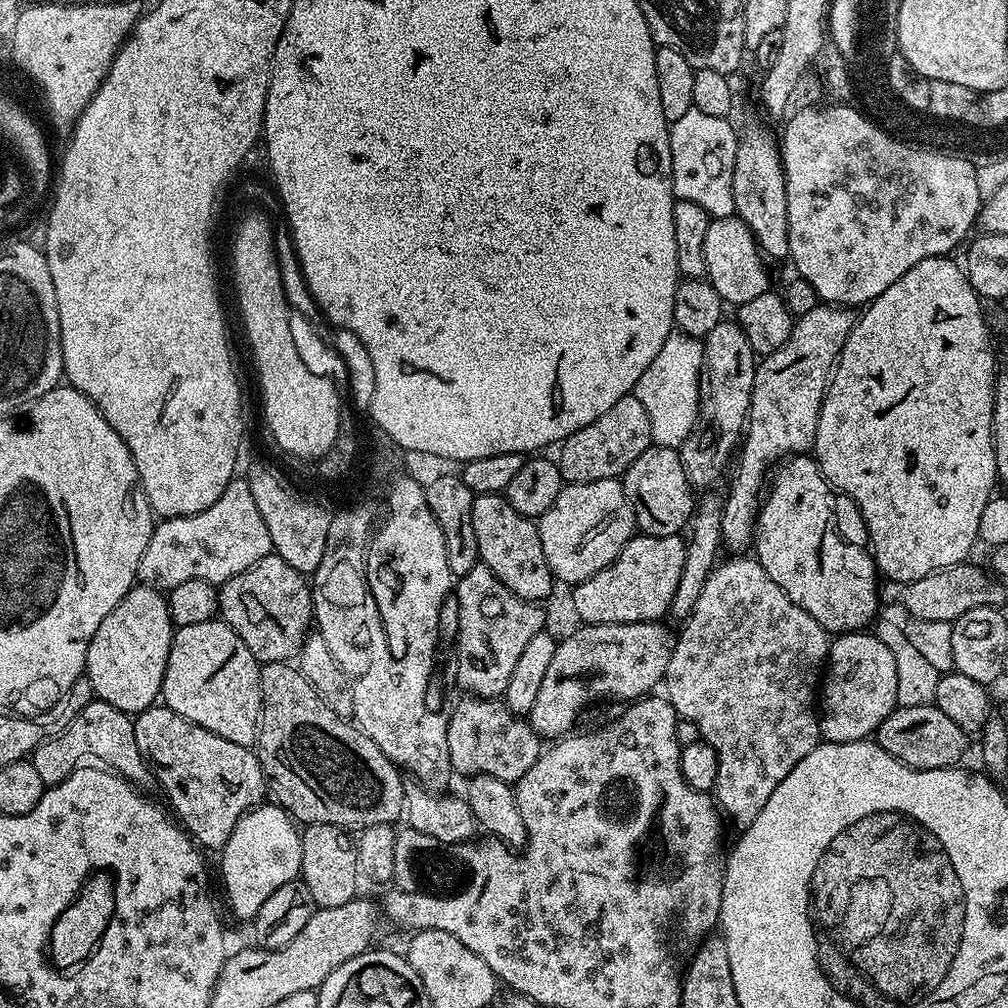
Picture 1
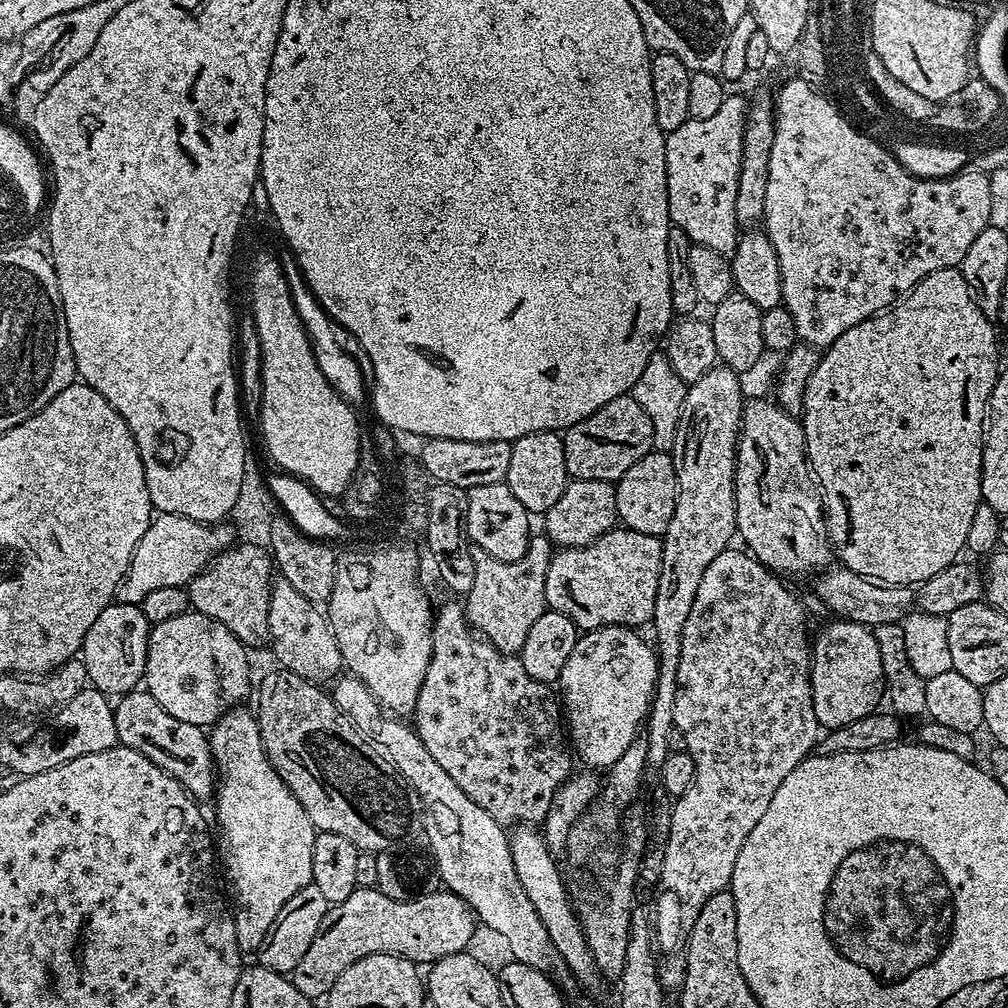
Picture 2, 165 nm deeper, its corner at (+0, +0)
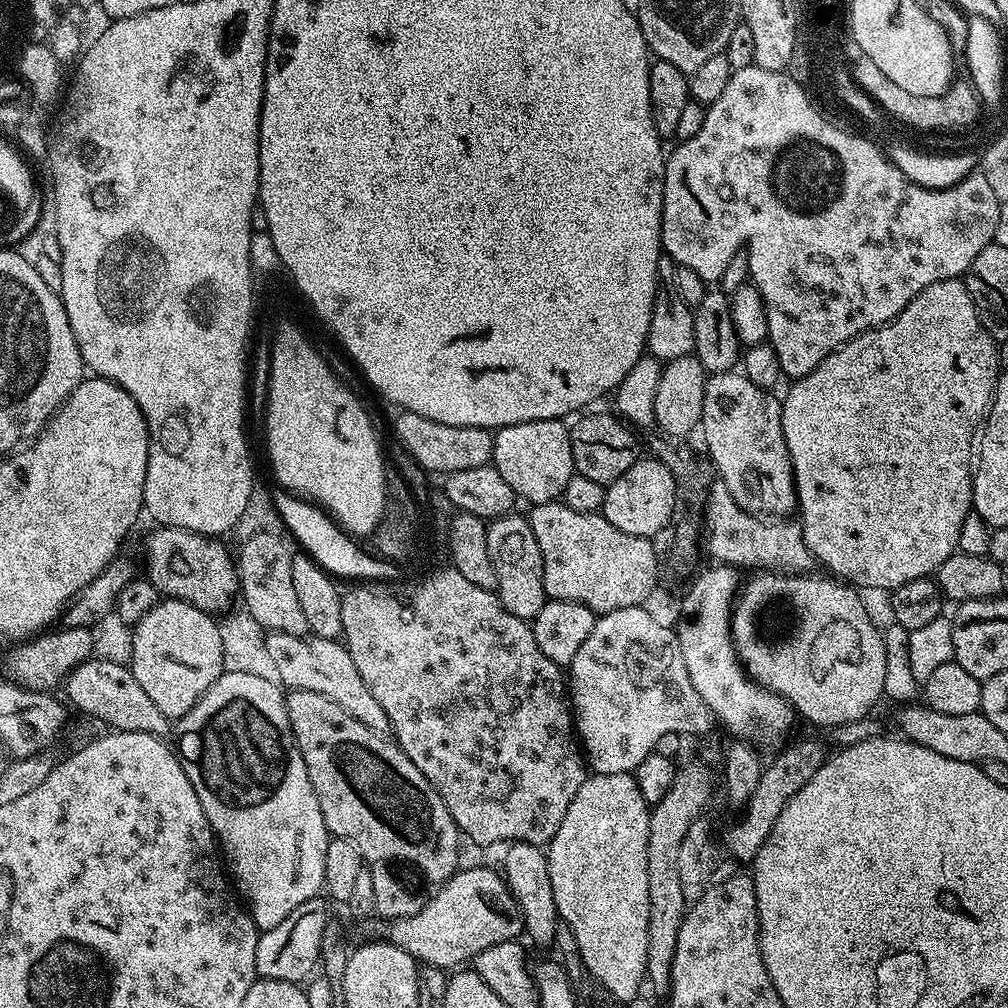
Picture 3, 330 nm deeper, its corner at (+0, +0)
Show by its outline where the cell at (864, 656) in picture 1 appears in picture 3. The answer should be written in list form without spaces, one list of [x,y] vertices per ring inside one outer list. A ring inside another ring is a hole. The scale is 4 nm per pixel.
[[[756,570],[752,576],[743,581],[742,591],[737,595],[732,605],[732,644],[736,647],[736,657],[743,664],[745,671],[771,692],[777,692],[782,698],[786,698],[792,705],[797,717],[809,720],[812,724],[820,724],[824,728],[832,728],[835,724],[854,722],[856,719],[867,717],[872,707],[884,696],[884,683],[886,682],[886,650],[884,649],[884,637],[881,629],[876,629],[874,621],[868,617],[868,608],[855,587],[841,582],[831,574],[816,576],[817,574],[789,574],[786,572],[769,572]]]

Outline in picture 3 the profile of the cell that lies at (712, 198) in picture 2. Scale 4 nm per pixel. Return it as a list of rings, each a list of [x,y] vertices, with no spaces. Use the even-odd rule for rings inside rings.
[[[756,63],[738,68],[726,84],[718,100],[707,105],[702,122],[702,130],[694,134],[694,138],[679,141],[677,148],[667,153],[664,161],[664,201],[662,202],[662,234],[661,249],[676,264],[690,267],[698,278],[705,282],[719,281],[720,275],[729,265],[736,251],[746,245],[751,253],[751,263],[758,266],[764,264],[780,264],[780,284],[759,285],[760,293],[768,315],[767,343],[774,346],[778,354],[781,373],[788,378],[799,378],[810,374],[828,357],[848,340],[853,340],[861,332],[870,328],[878,328],[881,324],[889,324],[901,312],[906,310],[910,301],[926,286],[939,280],[954,280],[967,273],[970,262],[978,258],[987,244],[994,241],[994,226],[998,226],[1000,201],[994,196],[993,188],[981,174],[971,174],[958,181],[950,188],[929,189],[908,180],[902,170],[892,164],[884,152],[874,145],[868,147],[852,136],[841,135],[824,124],[822,114],[813,104],[811,96],[802,85],[786,73],[775,68],[764,70]]]

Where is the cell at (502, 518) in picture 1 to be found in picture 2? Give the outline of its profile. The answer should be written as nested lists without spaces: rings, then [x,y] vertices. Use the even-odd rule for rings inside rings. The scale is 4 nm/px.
[[[493,482],[490,486],[474,486],[467,489],[466,530],[469,541],[475,547],[486,550],[490,558],[498,558],[498,562],[518,562],[528,549],[530,531],[528,520],[530,514],[518,498],[514,498],[514,490],[510,490],[507,482]]]

